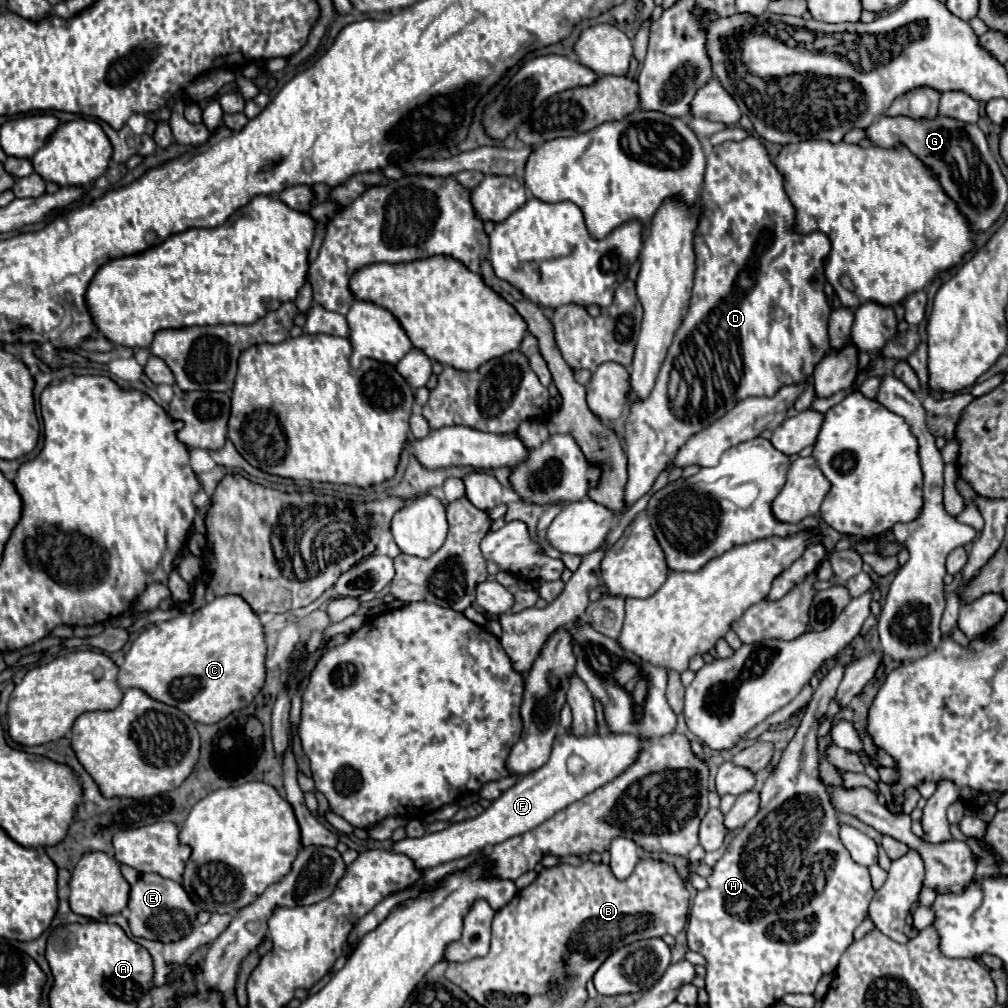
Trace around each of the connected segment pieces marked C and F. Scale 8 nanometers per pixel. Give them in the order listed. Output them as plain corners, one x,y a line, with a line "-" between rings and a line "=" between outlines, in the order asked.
219,596
191,614
179,614
145,630
125,654
117,682
123,690
141,688
153,700
179,708
193,722
215,724
257,696
265,682
265,650
263,626
249,604
241,596
=
599,732
591,736
575,736
575,734
557,736
553,742
549,760
539,770
527,776
521,776
517,784
511,786
501,798
497,798
483,814
471,820
451,824
443,832
425,834
423,838
399,840
393,844
393,850
407,854
409,858
413,858
417,868
427,870
437,864
463,858
485,846
495,846
511,836
523,834
539,826
541,822
551,818
555,812
581,800
589,792
609,784
609,780
615,780
617,776
621,776
625,768
637,762
637,756
641,754
643,744
645,740
641,740
639,736
615,734
615,732

